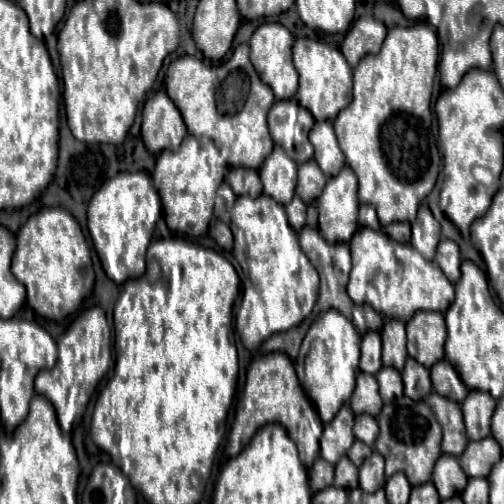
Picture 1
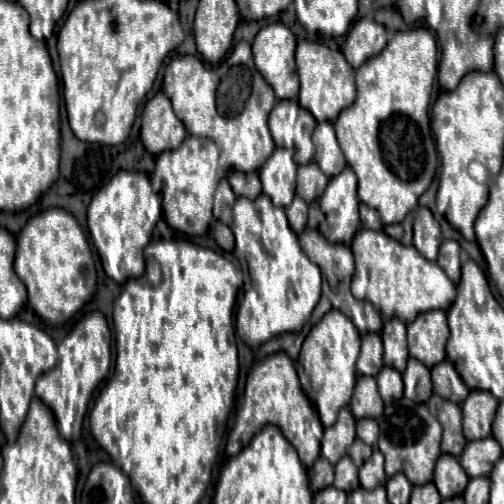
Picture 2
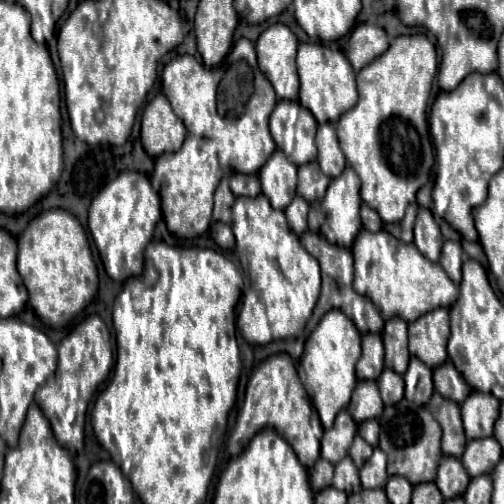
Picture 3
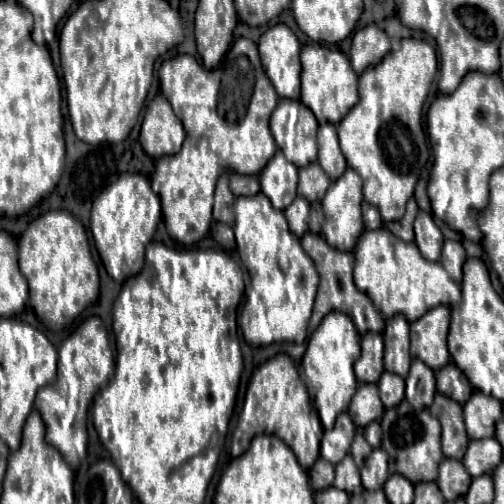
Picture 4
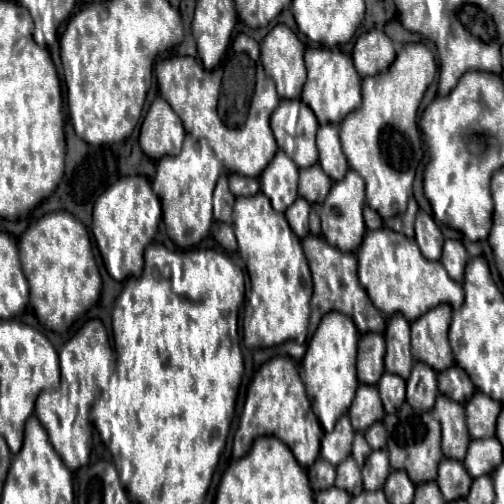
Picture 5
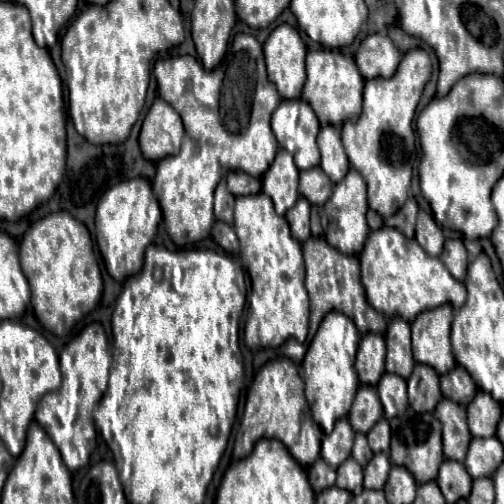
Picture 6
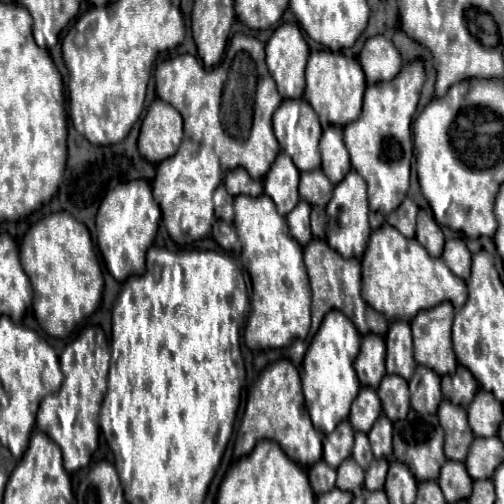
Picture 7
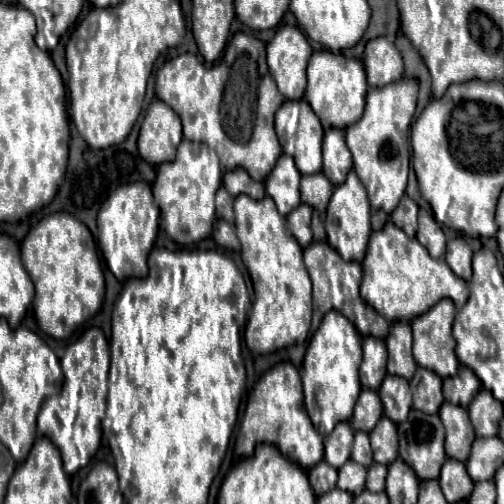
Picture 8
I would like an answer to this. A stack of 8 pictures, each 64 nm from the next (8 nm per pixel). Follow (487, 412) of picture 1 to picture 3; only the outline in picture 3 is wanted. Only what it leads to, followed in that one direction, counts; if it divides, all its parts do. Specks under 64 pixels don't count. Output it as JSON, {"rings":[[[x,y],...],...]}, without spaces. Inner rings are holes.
{"rings":[[[472,392],[468,400],[464,400],[462,404],[462,422],[464,422],[466,438],[476,440],[476,438],[492,436],[498,408],[500,408],[500,400],[496,400],[492,394]]]}

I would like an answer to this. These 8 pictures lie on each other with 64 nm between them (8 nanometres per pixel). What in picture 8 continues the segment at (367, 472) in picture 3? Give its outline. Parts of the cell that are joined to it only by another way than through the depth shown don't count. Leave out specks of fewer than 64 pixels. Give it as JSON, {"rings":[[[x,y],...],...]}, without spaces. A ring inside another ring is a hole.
{"rings":[[[374,462],[374,464],[368,468],[366,488],[368,488],[368,490],[372,490],[372,492],[382,492],[382,490],[384,490],[384,480],[386,480],[386,474],[388,474],[388,466]]]}

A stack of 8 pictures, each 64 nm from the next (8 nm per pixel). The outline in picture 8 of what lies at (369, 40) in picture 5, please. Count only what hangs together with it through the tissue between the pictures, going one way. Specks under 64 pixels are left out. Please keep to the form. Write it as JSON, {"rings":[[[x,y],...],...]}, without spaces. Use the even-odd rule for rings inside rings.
{"rings":[[[384,36],[374,38],[366,44],[362,62],[364,62],[364,70],[370,86],[390,84],[402,78],[404,74],[404,62],[398,48],[394,46],[394,42],[390,42]]]}

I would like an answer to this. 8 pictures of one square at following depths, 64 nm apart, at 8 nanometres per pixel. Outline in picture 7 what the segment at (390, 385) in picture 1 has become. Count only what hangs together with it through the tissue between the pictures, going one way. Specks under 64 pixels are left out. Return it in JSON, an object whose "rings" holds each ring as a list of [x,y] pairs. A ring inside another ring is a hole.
{"rings":[[[386,374],[376,392],[378,392],[380,400],[382,400],[384,414],[390,420],[400,420],[400,416],[408,414],[410,394],[408,394],[408,382],[402,376]]]}

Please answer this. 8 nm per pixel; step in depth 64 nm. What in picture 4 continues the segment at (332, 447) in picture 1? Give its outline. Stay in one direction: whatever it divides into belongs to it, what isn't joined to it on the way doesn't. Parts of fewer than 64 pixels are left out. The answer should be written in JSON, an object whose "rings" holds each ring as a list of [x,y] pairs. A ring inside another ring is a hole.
{"rings":[[[342,412],[336,418],[334,428],[324,432],[324,438],[320,444],[320,456],[332,464],[338,464],[350,452],[354,434],[356,434],[356,426],[354,426],[352,418],[346,412]]]}

